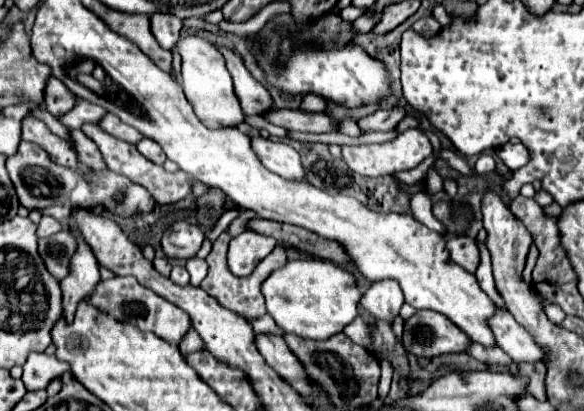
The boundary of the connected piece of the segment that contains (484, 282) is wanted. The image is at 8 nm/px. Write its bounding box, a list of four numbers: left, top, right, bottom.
[475,244,505,306]

